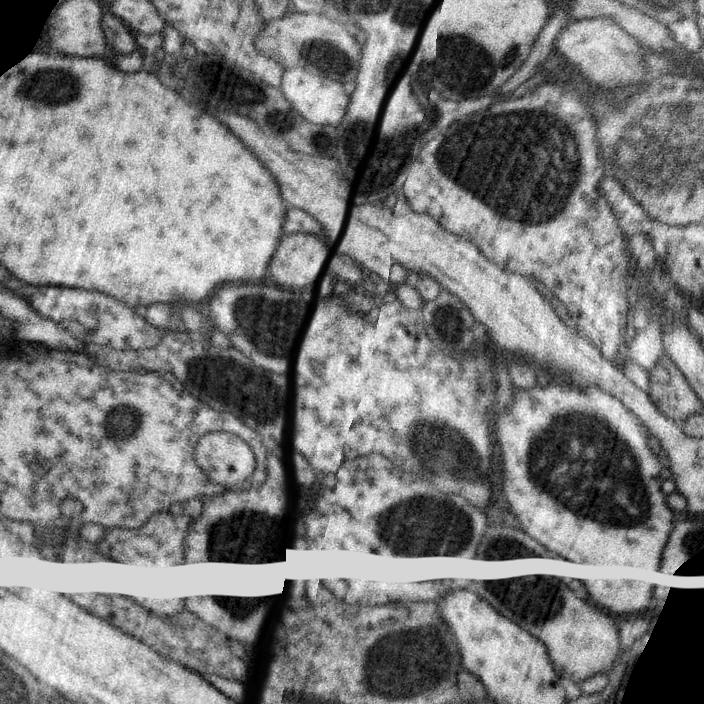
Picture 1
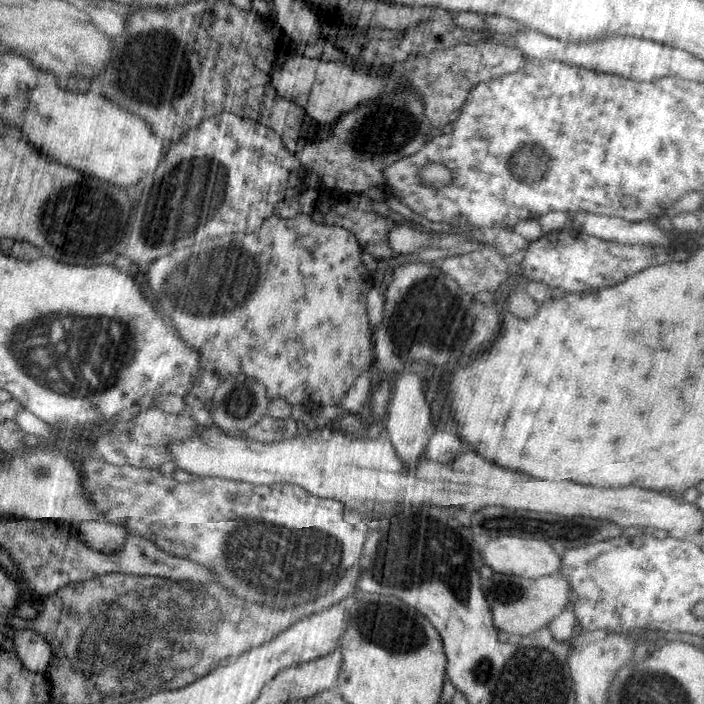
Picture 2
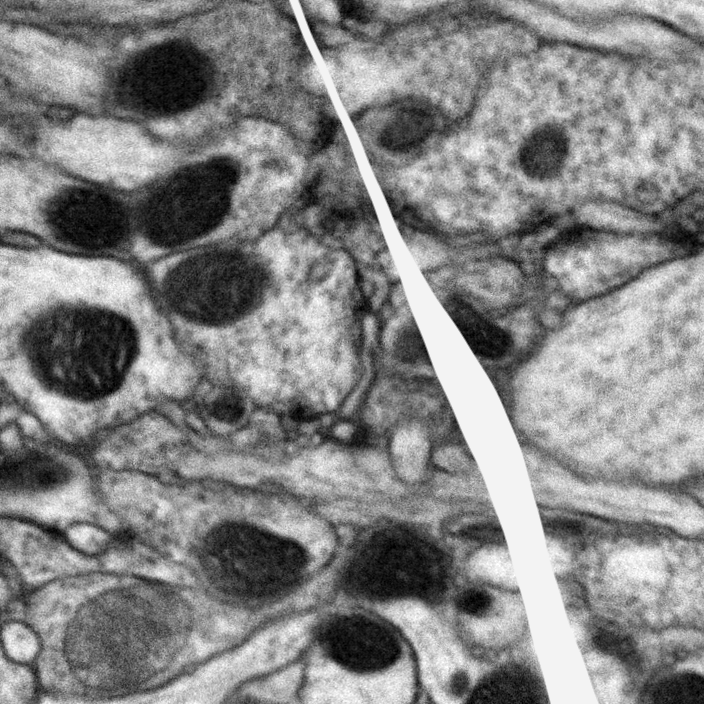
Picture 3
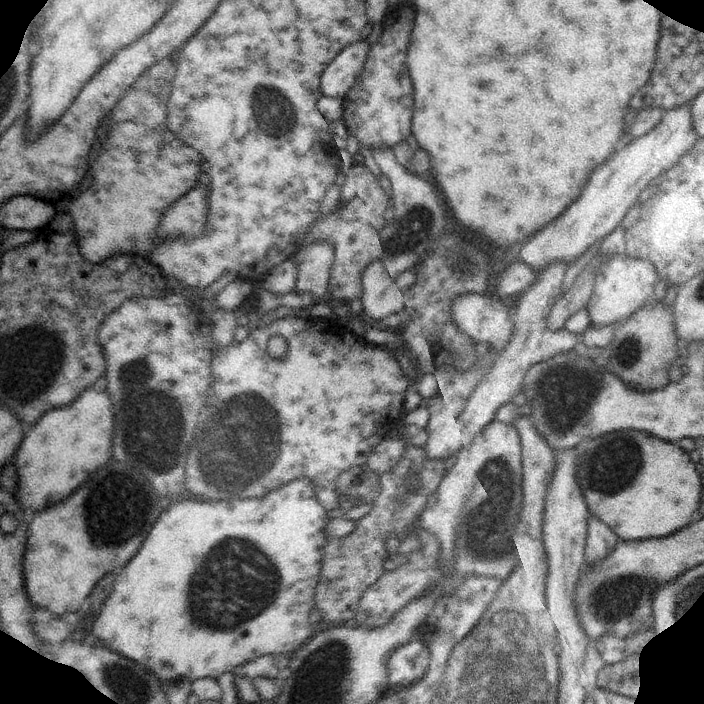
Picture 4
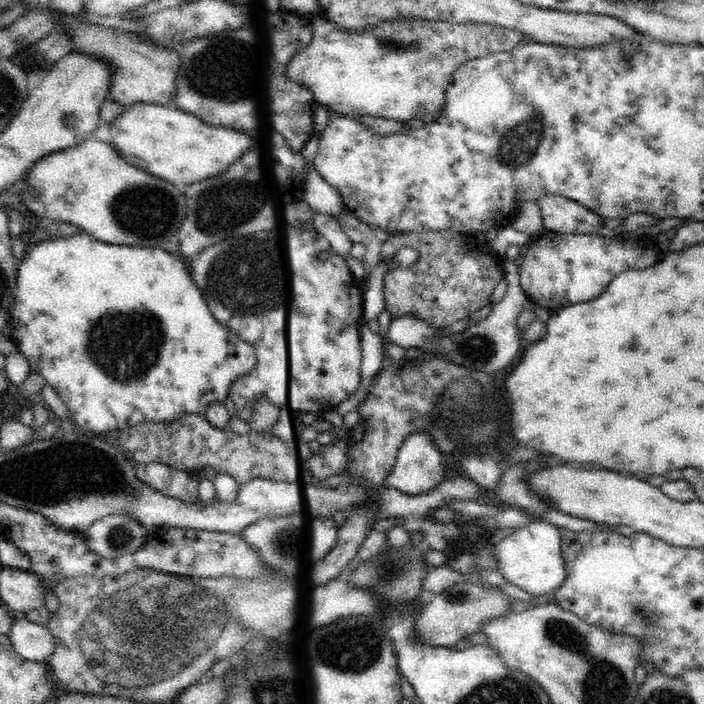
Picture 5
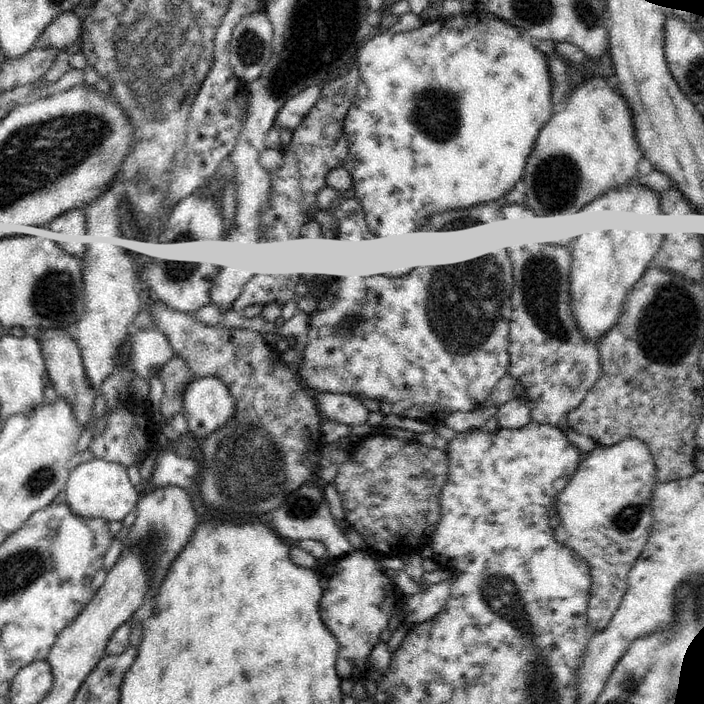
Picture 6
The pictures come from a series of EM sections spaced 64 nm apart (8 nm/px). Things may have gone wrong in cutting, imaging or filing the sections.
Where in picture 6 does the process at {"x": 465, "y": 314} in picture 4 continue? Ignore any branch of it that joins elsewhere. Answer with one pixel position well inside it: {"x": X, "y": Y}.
{"x": 205, "y": 407}

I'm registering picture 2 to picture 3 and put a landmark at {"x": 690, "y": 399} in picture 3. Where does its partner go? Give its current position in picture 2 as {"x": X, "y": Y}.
{"x": 681, "y": 404}

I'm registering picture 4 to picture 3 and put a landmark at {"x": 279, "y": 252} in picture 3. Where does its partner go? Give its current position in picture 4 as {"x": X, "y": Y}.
{"x": 240, "y": 380}

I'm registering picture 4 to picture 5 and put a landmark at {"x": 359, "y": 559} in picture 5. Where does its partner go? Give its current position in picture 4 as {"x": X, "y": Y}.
{"x": 542, "y": 416}

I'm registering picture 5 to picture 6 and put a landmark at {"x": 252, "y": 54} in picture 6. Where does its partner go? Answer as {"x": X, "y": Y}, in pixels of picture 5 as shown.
{"x": 127, "y": 534}

